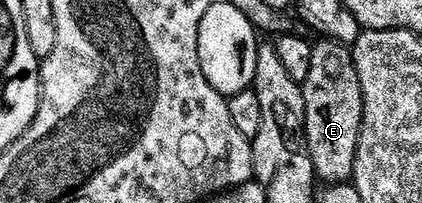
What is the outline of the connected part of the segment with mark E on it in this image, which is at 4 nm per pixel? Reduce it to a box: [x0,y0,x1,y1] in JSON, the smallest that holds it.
[302,40,364,183]

